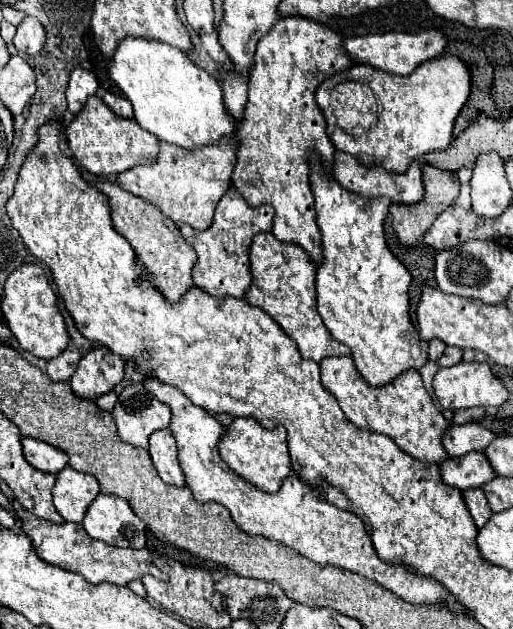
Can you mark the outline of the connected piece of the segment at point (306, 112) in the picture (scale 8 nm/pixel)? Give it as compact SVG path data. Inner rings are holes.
M285 18L277 20L277 24L267 32L267 36L261 38L257 44L257 52L253 58L253 70L249 74L249 100L243 112L243 120L237 128L239 138L239 150L237 150L237 164L233 170L233 184L237 186L239 194L247 200L249 206L263 206L269 204L275 210L273 220L273 236L279 242L289 242L301 246L315 266L319 268L323 264L323 238L317 226L317 214L315 214L315 198L311 192L311 150L319 154L323 160L323 172L331 174L331 162L335 148L325 132L325 118L315 104L315 90L317 86L329 78L331 74L337 74L341 70L347 70L353 66L351 58L343 54L343 40L337 32L307 20L307 18Z

